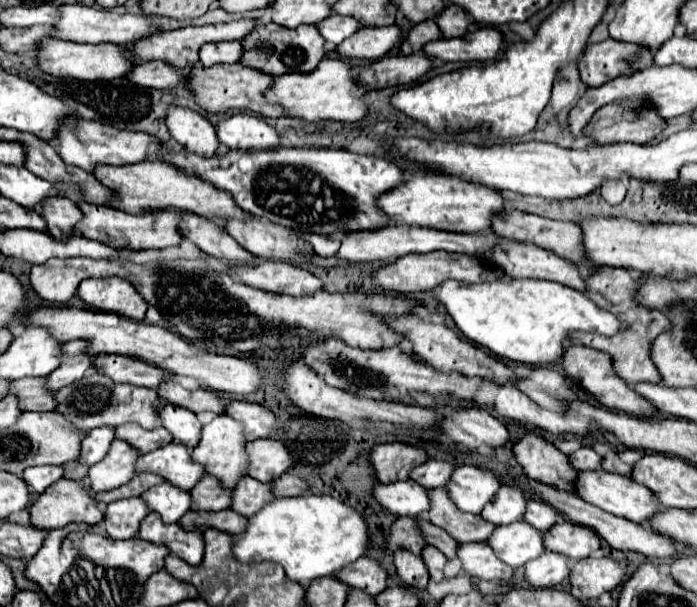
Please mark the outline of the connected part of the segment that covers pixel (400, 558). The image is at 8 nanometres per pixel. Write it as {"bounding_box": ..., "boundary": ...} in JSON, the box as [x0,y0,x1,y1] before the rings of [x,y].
{"bounding_box":[393,548,429,590],"boundary":[[[397,548],[393,556],[395,556],[397,574],[401,576],[401,580],[411,588],[425,590],[429,574],[427,574],[427,566],[425,566],[421,554],[409,554],[409,550]]]}

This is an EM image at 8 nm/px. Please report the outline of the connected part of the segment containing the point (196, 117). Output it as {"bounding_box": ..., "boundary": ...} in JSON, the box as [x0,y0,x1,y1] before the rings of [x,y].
{"bounding_box":[165,104,227,156],"boundary":[[[171,104],[167,110],[165,124],[175,142],[179,142],[181,146],[197,154],[213,156],[213,154],[221,154],[227,150],[219,144],[211,122],[191,108],[181,108],[181,106]]]}

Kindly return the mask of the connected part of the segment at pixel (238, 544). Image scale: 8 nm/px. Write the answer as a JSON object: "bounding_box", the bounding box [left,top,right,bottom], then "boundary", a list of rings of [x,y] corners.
{"bounding_box":[235,494,369,586],"boundary":[[[305,494],[277,498],[249,518],[245,534],[235,538],[235,558],[241,562],[279,562],[287,578],[307,586],[321,576],[333,576],[343,566],[361,558],[369,548],[369,524],[365,516],[333,496]]]}

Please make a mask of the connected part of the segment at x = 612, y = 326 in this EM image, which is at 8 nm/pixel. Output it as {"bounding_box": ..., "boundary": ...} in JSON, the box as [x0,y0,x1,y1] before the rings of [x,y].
{"bounding_box":[433,276,623,364],"boundary":[[[507,276],[483,284],[447,280],[433,290],[433,298],[445,308],[465,338],[489,348],[499,358],[521,364],[559,360],[563,346],[569,342],[569,332],[573,330],[611,336],[623,328],[623,324],[611,312],[597,308],[587,296],[583,296],[583,292],[559,282],[527,278],[513,280]]]}

